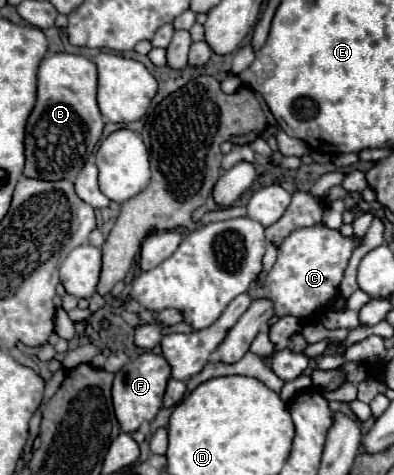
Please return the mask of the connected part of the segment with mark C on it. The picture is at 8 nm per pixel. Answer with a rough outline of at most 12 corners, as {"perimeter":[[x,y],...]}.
{"perimeter":[[322,224],[278,246],[252,300],[304,324],[336,298],[360,238]]}

